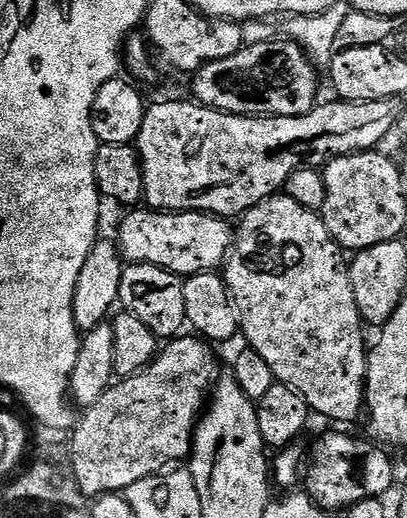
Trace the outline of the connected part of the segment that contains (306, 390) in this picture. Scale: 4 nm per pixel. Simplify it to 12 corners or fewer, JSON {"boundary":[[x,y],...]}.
{"boundary":[[265,198],[224,263],[245,345],[354,422],[368,342],[321,213]]}

